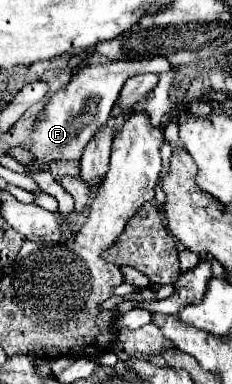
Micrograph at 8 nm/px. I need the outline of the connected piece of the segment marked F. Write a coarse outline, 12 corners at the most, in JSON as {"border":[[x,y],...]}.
{"border":[[165,57],[79,67],[39,113],[33,163],[79,161],[125,79],[169,73]]}

